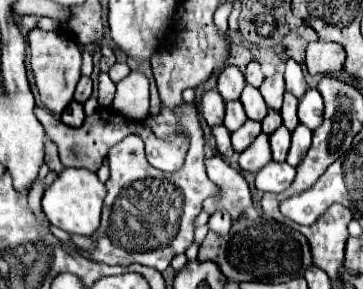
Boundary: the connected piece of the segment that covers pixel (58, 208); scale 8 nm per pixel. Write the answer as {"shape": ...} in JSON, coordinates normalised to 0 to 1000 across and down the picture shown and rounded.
{"shape":[[[179,581],[152,616],[152,630],[124,657],[118,734],[146,782],[157,782],[190,810],[251,817],[273,782],[289,671],[295,671],[289,637],[267,616],[262,595],[251,595],[240,581]]]}

